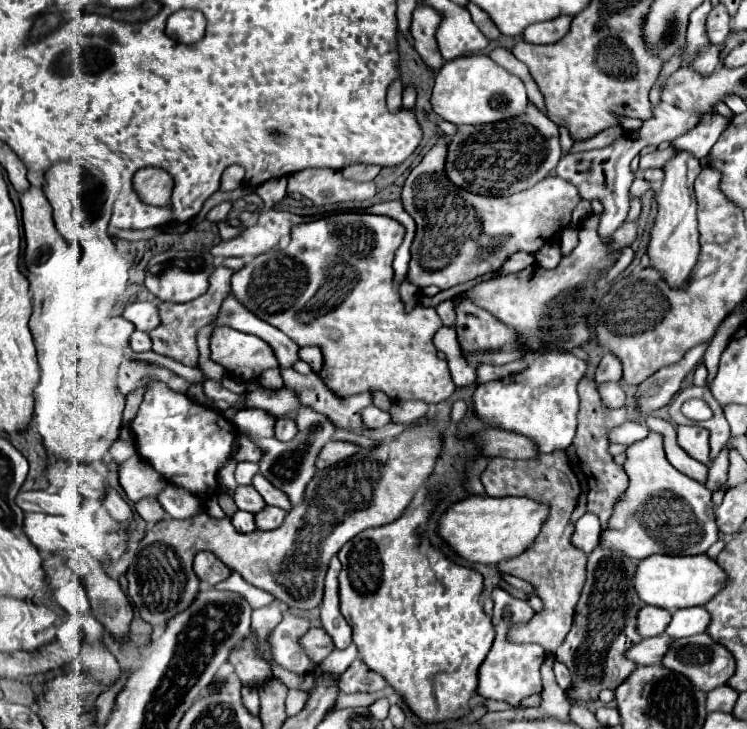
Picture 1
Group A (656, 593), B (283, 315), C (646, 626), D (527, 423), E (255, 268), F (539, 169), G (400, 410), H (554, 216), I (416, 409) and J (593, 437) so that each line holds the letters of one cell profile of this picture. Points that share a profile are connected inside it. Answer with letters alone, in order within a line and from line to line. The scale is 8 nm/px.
A
B E
C
D
F
G I
H
J

